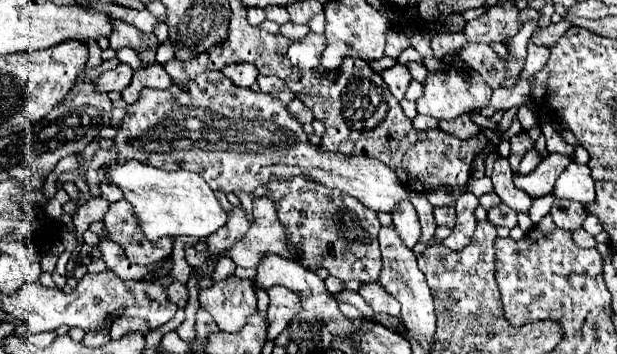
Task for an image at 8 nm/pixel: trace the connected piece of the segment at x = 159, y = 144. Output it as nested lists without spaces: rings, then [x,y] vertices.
[[[222,72],[198,74],[196,80],[190,80],[188,84],[172,84],[168,90],[142,90],[140,102],[112,110],[112,126],[118,128],[116,148],[120,152],[120,162],[138,160],[164,170],[190,170],[206,178],[212,190],[220,192],[234,192],[236,188],[252,192],[254,188],[268,182],[270,174],[280,178],[294,178],[296,174],[304,174],[306,178],[314,178],[314,182],[358,198],[364,202],[364,206],[376,212],[392,214],[398,204],[410,196],[396,178],[396,172],[390,170],[384,162],[364,156],[344,158],[344,154],[316,150],[316,146],[308,142],[302,124],[288,114],[286,104],[268,94],[234,86],[228,82],[228,78],[224,78]]]

